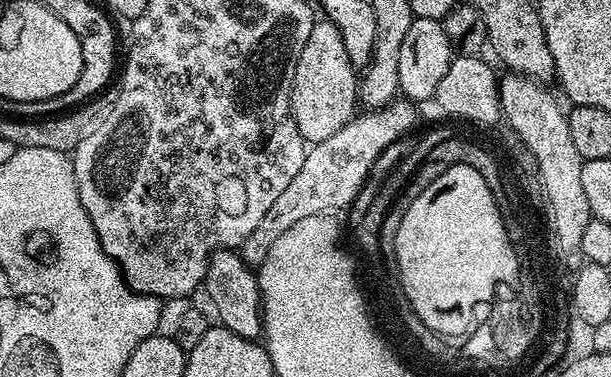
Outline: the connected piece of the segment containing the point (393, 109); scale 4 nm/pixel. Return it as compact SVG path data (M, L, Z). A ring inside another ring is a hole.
M396 98L385 108L368 110L355 116L336 134L313 145L307 151L299 173L288 182L287 189L272 202L272 207L264 214L263 220L239 245L241 259L251 266L260 266L266 260L272 243L296 222L351 207L383 150L388 145L397 143L403 137L401 135L415 124L415 108L417 107L413 101Z

